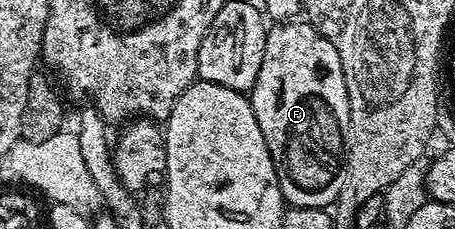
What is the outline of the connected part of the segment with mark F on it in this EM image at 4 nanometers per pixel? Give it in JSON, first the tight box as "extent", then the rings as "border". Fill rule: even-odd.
{"extent":[249,19,351,209],"border":[[[303,19],[272,24],[265,39],[265,59],[261,59],[261,71],[257,71],[257,83],[249,90],[249,100],[253,115],[257,115],[261,135],[265,135],[284,202],[291,207],[327,209],[334,206],[339,198],[341,182],[345,179],[345,154],[351,131],[349,95],[338,44],[332,38],[321,35]]]}

